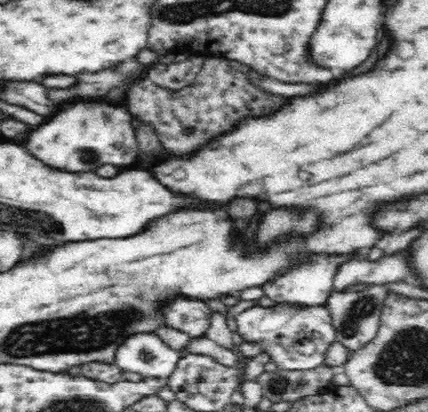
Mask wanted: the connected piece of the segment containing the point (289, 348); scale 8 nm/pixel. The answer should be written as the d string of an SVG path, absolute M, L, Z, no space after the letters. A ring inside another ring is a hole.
M276 304L272 308L254 305L236 315L235 320L237 332L243 340L258 343L262 350L268 351L272 355L271 367L278 369L310 370L318 368L324 362L328 347L337 341L335 326L324 306L308 306L302 309L300 306L288 306L287 304Z

